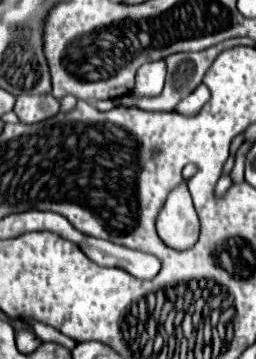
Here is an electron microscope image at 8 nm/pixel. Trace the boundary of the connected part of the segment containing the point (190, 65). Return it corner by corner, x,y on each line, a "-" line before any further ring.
198,51
198,53
174,53
172,57
166,59
168,75
166,75
166,85
160,97
144,97
144,99
130,99
122,97
116,99
116,105
130,105
130,107
140,107
144,111
172,111
176,103
192,93
200,83
204,73
210,67
208,51

